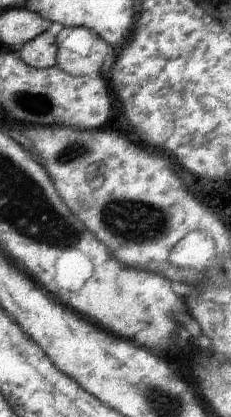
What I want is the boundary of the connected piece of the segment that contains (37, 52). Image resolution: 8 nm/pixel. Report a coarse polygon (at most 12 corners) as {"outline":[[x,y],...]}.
{"outline":[[50,33],[18,52],[34,69],[56,66],[57,44]]}

